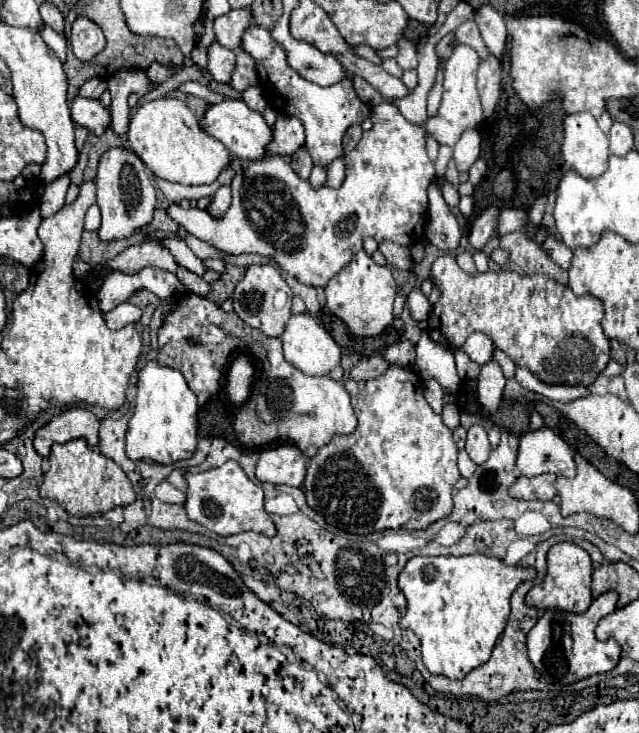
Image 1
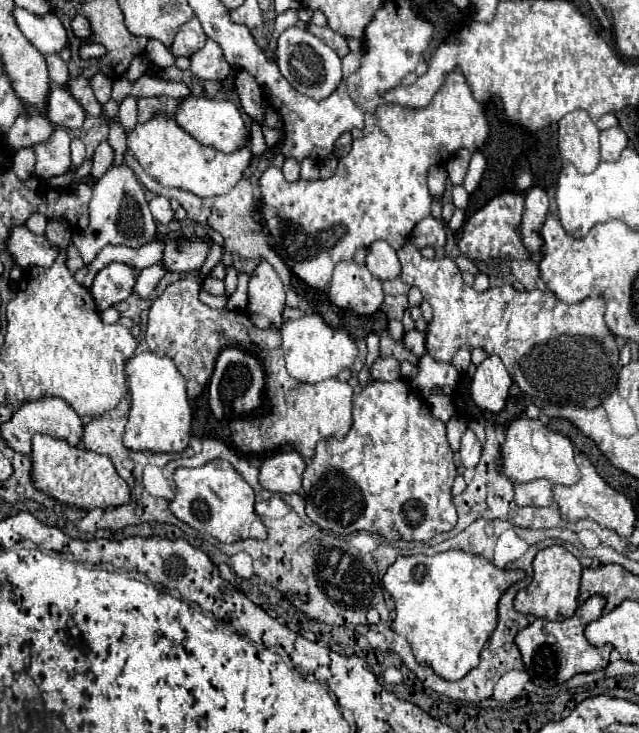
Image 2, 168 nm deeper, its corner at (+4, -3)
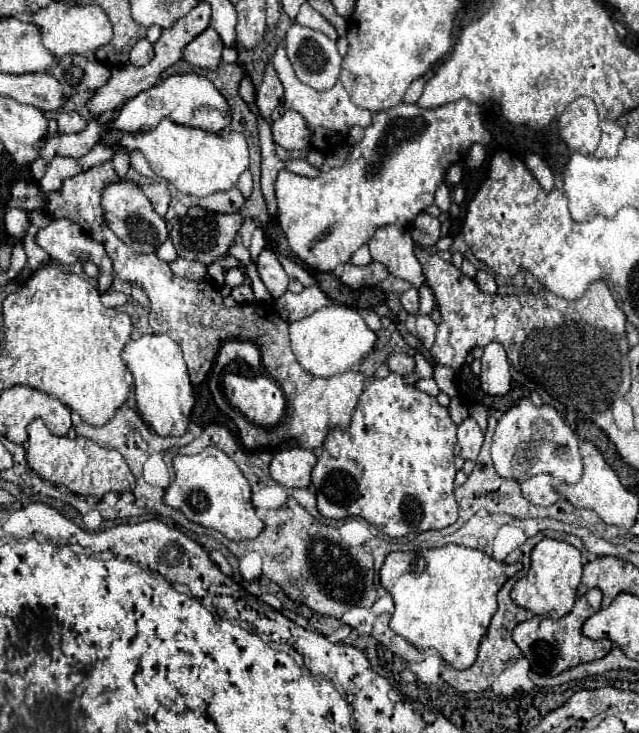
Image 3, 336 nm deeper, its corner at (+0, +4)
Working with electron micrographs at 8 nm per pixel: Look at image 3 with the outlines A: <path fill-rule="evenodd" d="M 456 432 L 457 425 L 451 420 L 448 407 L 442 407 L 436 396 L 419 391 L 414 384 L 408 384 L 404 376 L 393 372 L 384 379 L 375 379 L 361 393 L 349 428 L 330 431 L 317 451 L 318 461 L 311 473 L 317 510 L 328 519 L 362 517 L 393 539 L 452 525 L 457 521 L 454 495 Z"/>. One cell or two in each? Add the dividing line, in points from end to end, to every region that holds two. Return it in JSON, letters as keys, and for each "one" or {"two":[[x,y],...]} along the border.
{"A":"one"}

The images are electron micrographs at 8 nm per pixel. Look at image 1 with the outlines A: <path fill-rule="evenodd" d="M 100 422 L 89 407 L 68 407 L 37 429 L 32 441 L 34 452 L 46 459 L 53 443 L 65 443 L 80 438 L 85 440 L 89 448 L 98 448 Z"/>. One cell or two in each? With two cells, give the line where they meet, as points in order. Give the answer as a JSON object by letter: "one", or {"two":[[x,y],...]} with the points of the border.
{"A":"one"}

